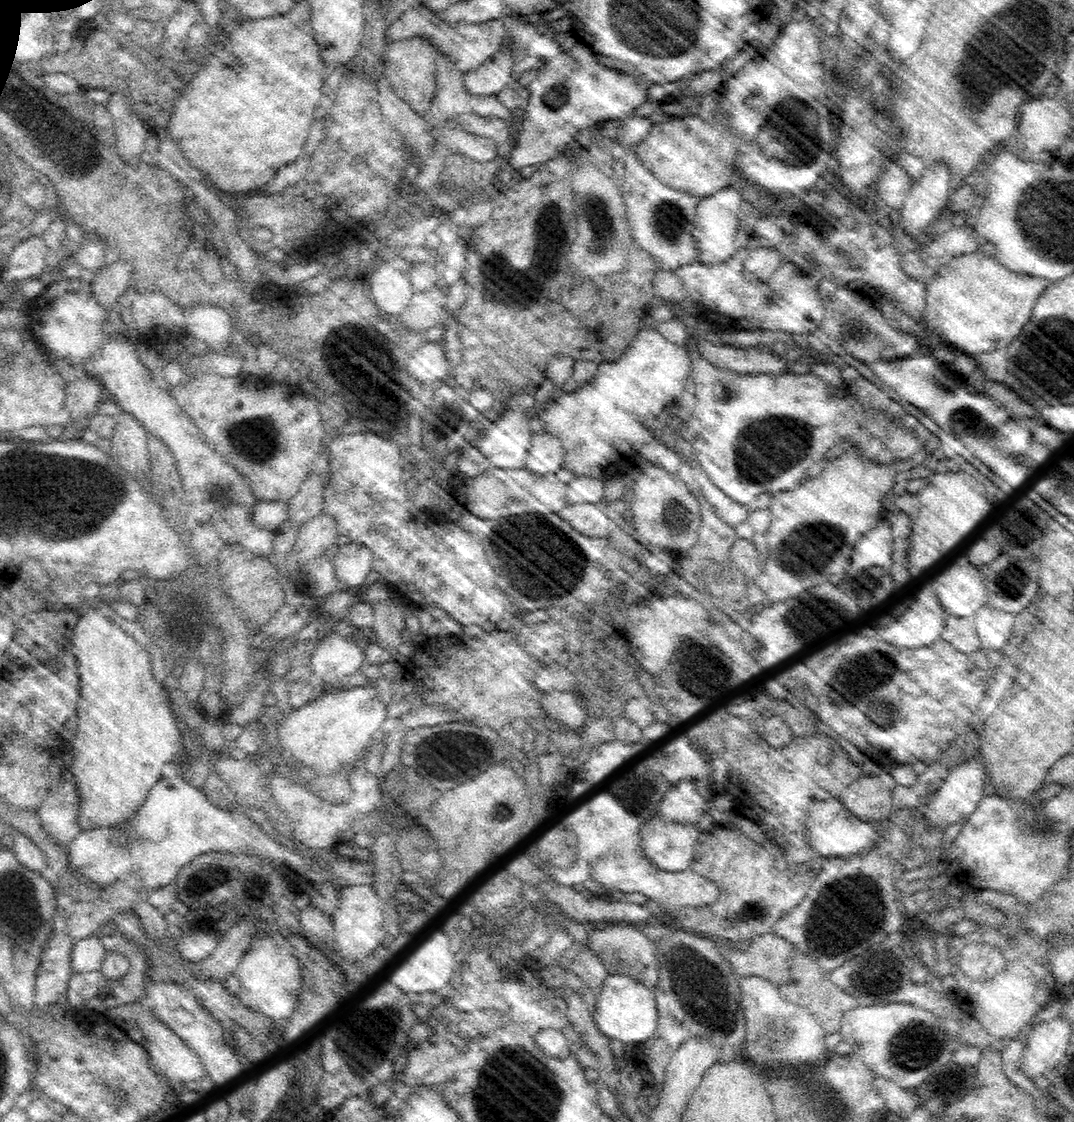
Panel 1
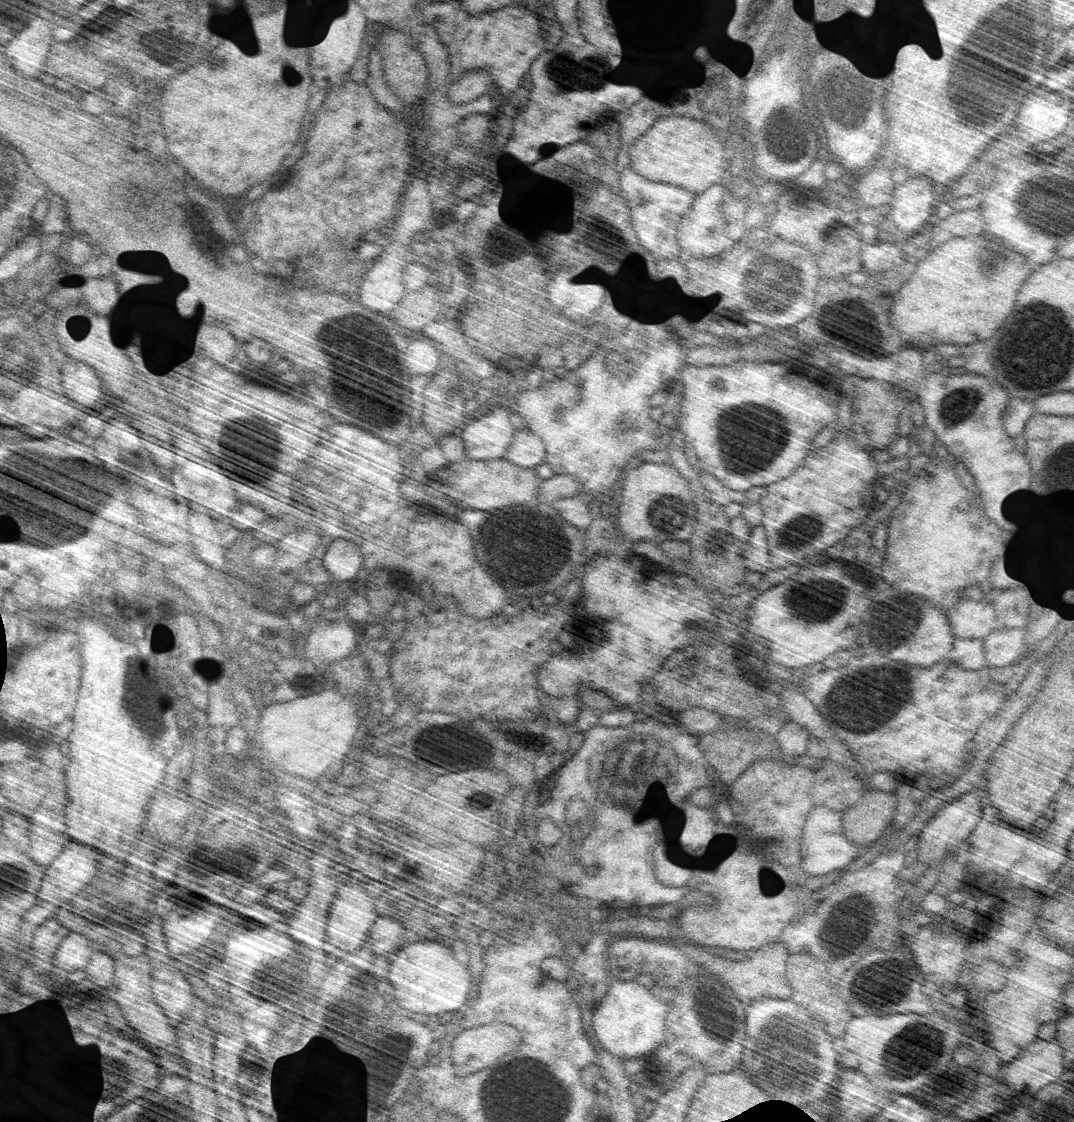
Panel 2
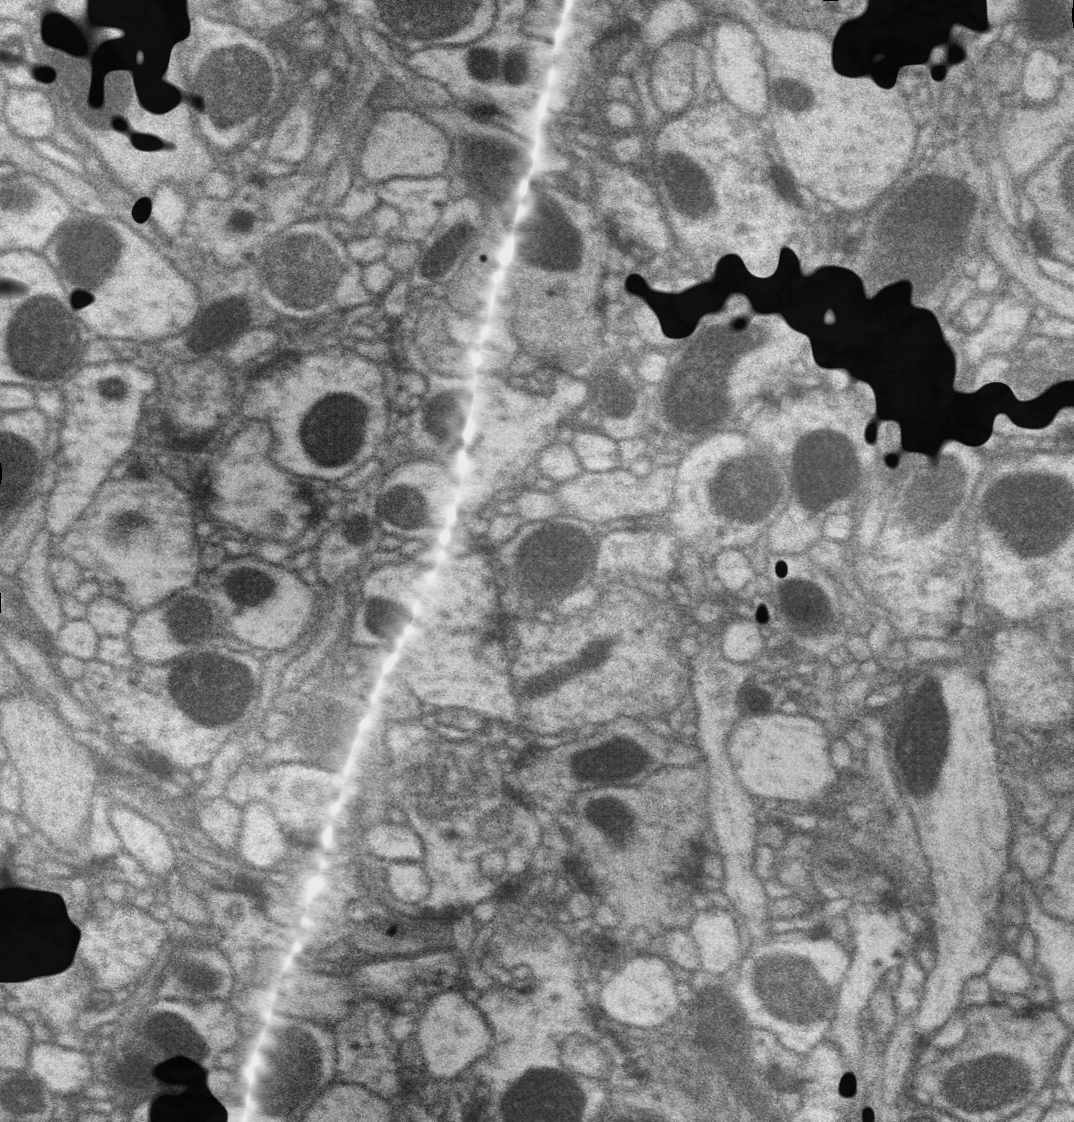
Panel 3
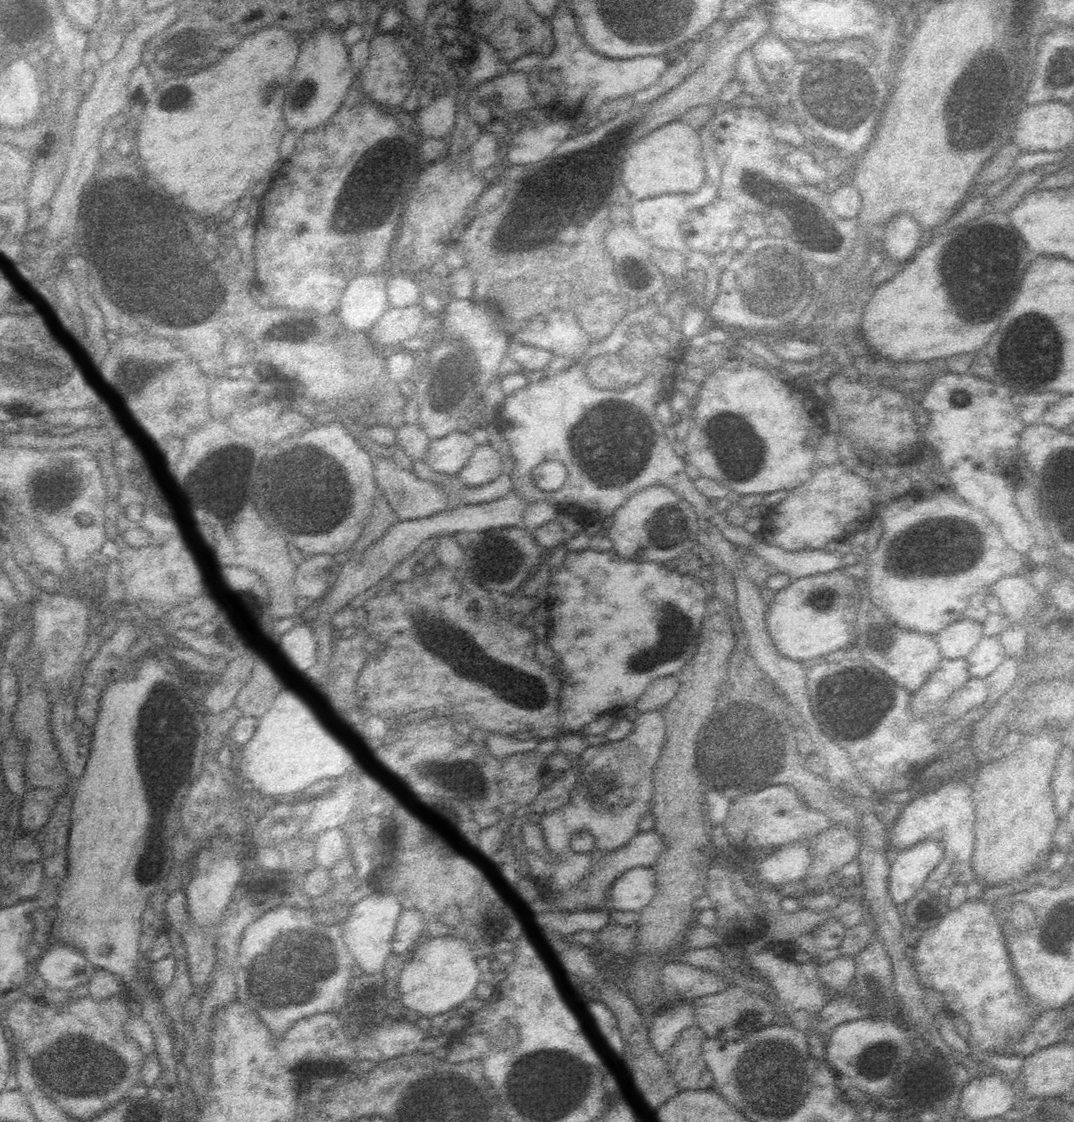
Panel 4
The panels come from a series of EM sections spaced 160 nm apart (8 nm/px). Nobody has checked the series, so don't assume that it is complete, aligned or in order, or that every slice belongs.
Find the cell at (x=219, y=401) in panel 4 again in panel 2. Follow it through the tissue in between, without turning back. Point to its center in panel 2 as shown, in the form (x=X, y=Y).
(x=216, y=340)

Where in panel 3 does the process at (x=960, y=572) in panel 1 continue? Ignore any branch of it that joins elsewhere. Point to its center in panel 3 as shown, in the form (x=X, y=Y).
(x=109, y=618)

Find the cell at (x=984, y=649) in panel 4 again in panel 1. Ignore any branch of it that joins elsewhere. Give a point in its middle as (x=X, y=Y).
(x=995, y=628)

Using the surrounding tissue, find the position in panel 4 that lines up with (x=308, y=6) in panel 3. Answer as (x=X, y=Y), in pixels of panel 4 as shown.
(x=767, y=17)

